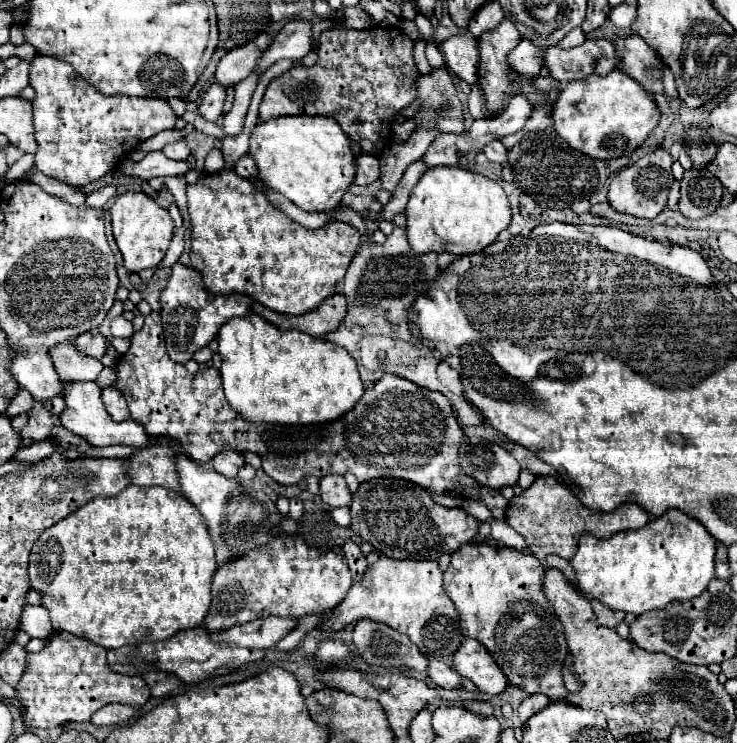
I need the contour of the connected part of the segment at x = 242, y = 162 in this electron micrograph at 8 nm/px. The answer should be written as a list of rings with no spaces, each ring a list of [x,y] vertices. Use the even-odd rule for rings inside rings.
[[[246,154],[246,156],[242,156],[242,158],[236,162],[234,172],[236,172],[236,174],[240,174],[242,178],[254,178],[254,176],[256,176],[254,160],[252,160],[248,154]]]

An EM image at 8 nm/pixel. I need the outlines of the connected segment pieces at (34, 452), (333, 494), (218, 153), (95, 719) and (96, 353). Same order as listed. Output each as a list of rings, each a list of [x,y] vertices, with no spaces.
[[[44,440],[44,442],[34,442],[30,446],[20,446],[18,452],[14,454],[14,458],[10,462],[18,462],[18,464],[34,464],[46,456],[50,456],[54,450],[54,446]]]
[[[328,474],[320,480],[320,496],[330,506],[350,506],[350,490],[344,476]]]
[[[212,148],[212,150],[208,152],[208,156],[206,156],[204,170],[206,170],[208,174],[214,174],[214,172],[220,172],[222,168],[224,168],[224,154],[222,154],[222,150]]]
[[[106,704],[100,710],[96,710],[90,718],[92,724],[96,726],[112,726],[112,724],[120,724],[132,716],[138,716],[140,710],[134,710],[132,706],[122,706],[122,704]]]
[[[84,332],[80,336],[76,336],[74,340],[74,346],[78,348],[78,352],[82,352],[84,356],[92,356],[92,358],[102,358],[104,352],[106,352],[106,338],[102,334],[90,334],[90,332]]]

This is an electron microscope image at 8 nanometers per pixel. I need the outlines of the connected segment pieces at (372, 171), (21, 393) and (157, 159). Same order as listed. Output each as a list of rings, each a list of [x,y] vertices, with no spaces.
[[[358,154],[356,156],[356,176],[354,176],[354,184],[366,186],[366,184],[374,182],[378,176],[380,176],[378,158],[374,158],[370,154]]]
[[[18,388],[14,400],[10,400],[10,404],[8,404],[6,414],[10,418],[14,418],[14,416],[18,416],[22,412],[30,412],[30,410],[32,410],[32,396],[30,396],[30,392],[24,390],[24,388]]]
[[[150,152],[146,154],[140,162],[134,160],[124,160],[118,166],[120,172],[124,172],[126,176],[138,176],[142,180],[150,180],[156,176],[182,176],[190,170],[186,160],[170,160],[166,158],[162,152]]]

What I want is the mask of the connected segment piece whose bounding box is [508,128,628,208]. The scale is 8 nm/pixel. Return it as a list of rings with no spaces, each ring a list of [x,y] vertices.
[[[554,130],[534,132],[522,140],[522,144],[516,144],[510,154],[510,168],[514,172],[516,186],[532,196],[540,206],[548,208],[568,208],[576,200],[592,198],[598,190],[602,190],[610,176],[628,164],[628,158],[616,158],[616,160],[594,160],[574,148],[570,148],[562,138],[554,134]]]

